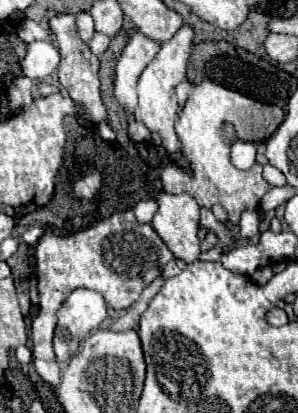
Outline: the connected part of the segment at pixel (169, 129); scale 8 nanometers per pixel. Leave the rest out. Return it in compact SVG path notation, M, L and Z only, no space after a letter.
M188 25L180 27L178 33L170 41L162 43L158 55L148 63L148 67L142 71L142 75L138 79L138 115L150 131L160 133L160 137L164 141L162 143L164 149L172 157L176 157L180 153L180 141L178 141L176 131L174 131L176 109L178 109L176 87L178 87L178 83L184 81L188 57L190 57L190 51L192 51L192 39L194 39L194 29L188 27Z

